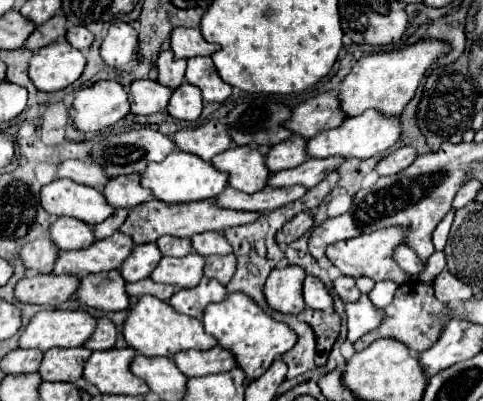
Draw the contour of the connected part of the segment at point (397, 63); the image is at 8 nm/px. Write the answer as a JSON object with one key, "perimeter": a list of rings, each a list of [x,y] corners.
{"perimeter":[[[420,38],[416,44],[406,46],[404,50],[394,52],[376,52],[376,54],[364,54],[350,70],[350,74],[342,80],[340,88],[340,102],[346,116],[358,116],[368,108],[376,108],[388,116],[398,116],[406,104],[414,98],[416,88],[424,74],[430,70],[430,66],[446,56],[452,50],[452,46],[438,38]]]}

